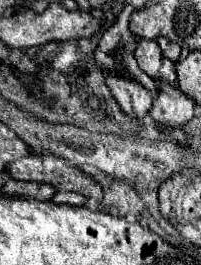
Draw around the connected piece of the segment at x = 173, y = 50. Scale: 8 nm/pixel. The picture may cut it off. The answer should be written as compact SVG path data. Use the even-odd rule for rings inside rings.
M158 37L156 41L158 41L160 49L162 49L162 55L176 63L176 59L178 59L178 55L180 55L180 45L178 45L178 43L174 43L174 41L168 41L166 37Z

